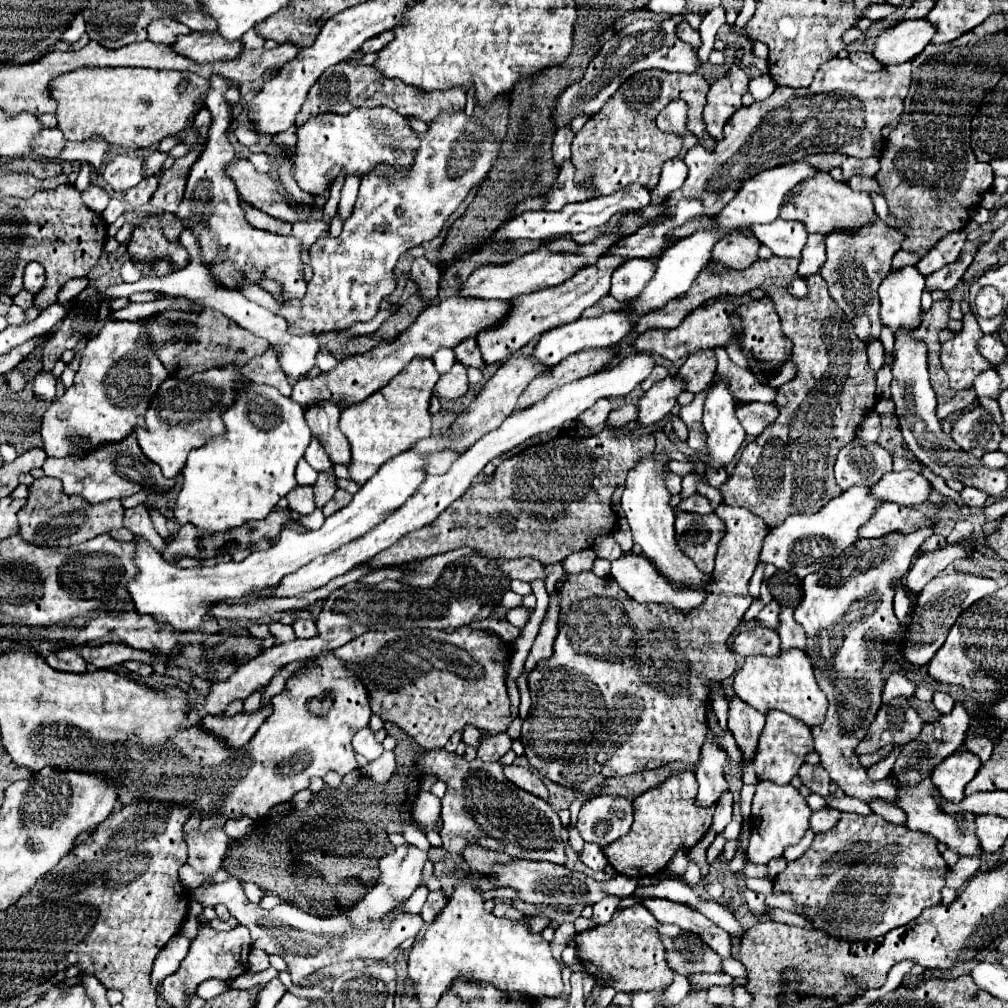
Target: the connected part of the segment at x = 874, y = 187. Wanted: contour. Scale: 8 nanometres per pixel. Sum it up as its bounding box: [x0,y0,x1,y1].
[850,176,882,194]

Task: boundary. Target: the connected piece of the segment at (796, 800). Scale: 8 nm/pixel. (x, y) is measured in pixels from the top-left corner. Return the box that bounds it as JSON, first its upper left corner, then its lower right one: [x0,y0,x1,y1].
[748,780,812,864]

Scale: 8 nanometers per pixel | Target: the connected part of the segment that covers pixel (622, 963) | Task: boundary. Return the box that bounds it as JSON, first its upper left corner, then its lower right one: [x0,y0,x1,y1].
[574,904,672,992]

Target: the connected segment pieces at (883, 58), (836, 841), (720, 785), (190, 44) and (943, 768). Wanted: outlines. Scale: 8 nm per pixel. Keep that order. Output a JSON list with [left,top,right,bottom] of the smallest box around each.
[[874,20,934,66],[774,812,948,942],[696,726,728,806],[172,32,242,64],[932,748,982,804]]

